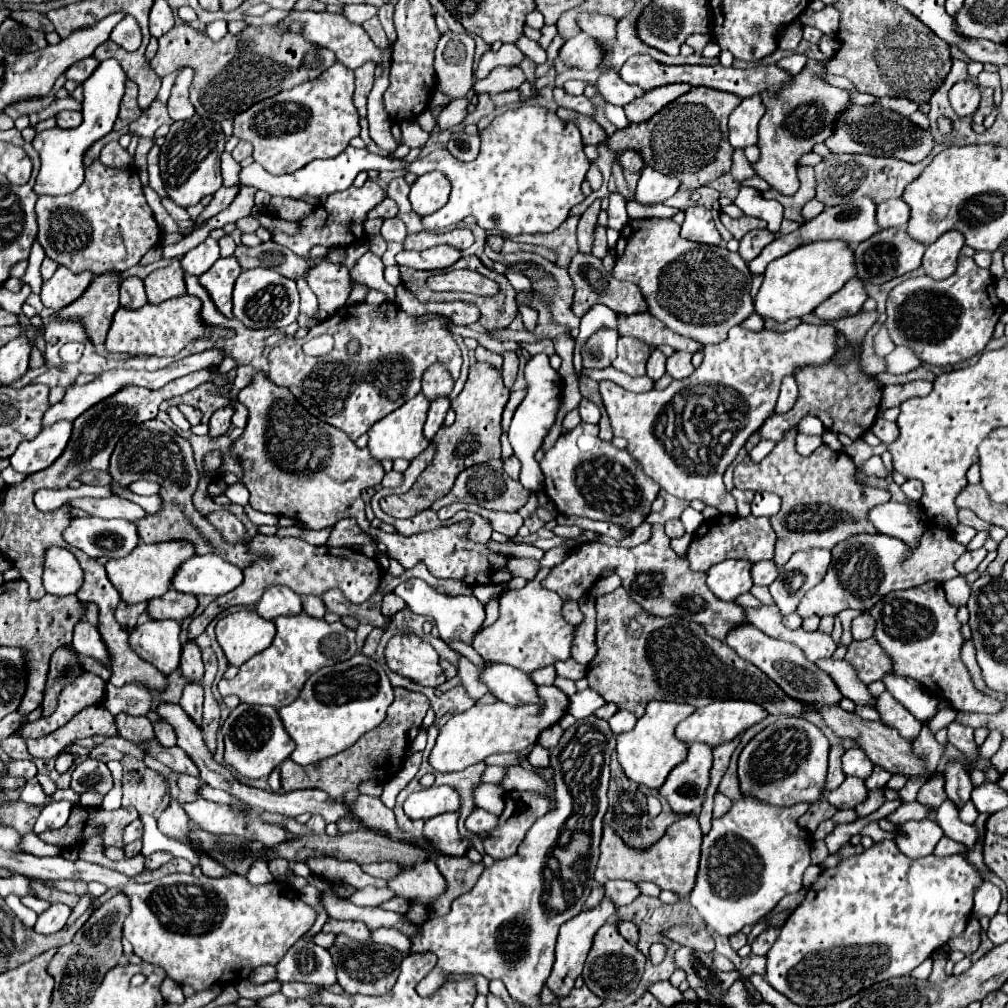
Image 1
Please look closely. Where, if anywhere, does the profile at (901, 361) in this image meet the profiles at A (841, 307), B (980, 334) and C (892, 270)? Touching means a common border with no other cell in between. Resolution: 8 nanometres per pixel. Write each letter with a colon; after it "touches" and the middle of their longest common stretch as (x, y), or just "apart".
A: apart
B: touches (912, 352)
C: apart

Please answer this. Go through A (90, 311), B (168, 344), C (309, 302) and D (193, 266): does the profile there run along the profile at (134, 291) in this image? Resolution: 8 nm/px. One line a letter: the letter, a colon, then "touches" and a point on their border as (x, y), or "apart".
A: touches (119, 293)
B: touches (133, 308)
C: apart
D: apart

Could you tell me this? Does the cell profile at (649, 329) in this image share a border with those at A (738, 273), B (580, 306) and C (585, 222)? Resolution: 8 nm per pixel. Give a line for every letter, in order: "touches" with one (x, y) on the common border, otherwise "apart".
A: touches (674, 330)
B: touches (632, 314)
C: apart

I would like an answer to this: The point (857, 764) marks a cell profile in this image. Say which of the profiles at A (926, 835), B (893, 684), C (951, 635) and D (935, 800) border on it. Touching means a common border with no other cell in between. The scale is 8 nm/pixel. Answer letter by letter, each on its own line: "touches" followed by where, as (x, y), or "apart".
A: apart
B: apart
C: apart
D: apart

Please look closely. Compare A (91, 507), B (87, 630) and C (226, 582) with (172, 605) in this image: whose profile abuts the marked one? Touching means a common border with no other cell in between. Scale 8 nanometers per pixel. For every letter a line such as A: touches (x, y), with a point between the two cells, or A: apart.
A: apart
B: apart
C: touches (183, 592)

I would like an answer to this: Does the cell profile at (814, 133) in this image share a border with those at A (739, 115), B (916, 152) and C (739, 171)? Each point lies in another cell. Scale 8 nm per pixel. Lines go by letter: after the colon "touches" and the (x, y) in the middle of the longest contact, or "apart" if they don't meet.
A: touches (760, 119)
B: touches (835, 122)
C: touches (754, 169)

